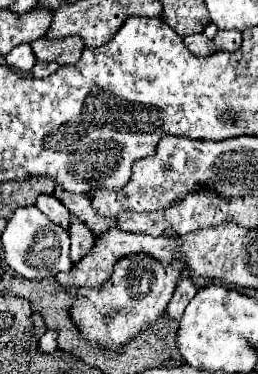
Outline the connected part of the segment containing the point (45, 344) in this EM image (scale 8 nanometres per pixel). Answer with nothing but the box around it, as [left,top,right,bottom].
[40,329,58,353]

